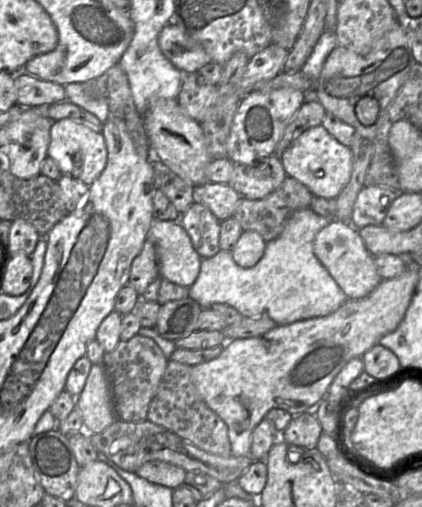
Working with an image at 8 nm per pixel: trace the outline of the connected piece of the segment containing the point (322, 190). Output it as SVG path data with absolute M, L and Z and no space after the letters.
M323 126L312 127L298 137L280 154L287 176L304 184L314 196L336 199L350 180L353 156L350 147L338 142Z

